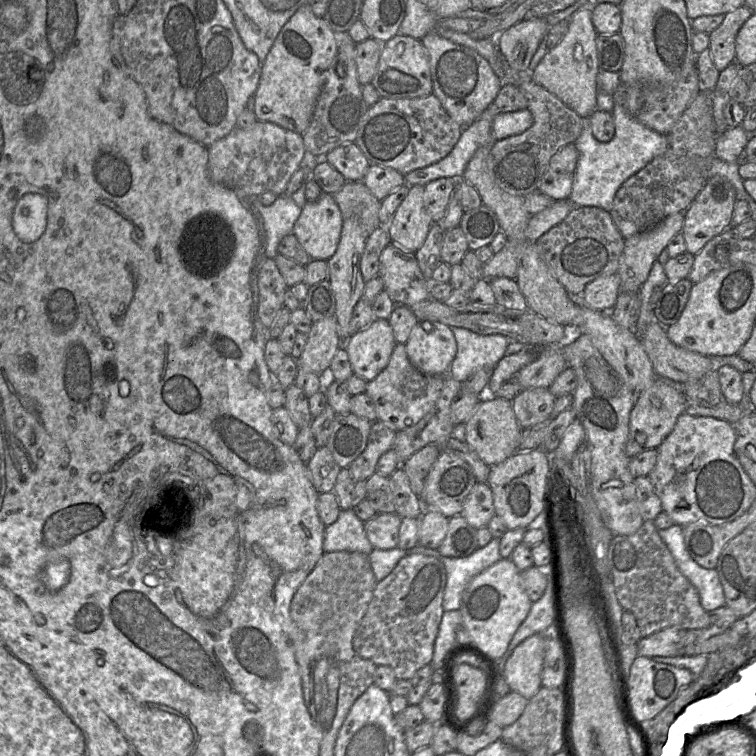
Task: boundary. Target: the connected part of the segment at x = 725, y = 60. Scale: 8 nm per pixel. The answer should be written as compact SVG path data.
M742 5L724 15L723 22L709 33L709 49L719 73L735 61L735 39L743 23L754 12Z

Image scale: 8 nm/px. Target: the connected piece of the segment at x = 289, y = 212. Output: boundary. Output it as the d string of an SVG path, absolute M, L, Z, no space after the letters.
M305 184L291 197L278 196L270 206L264 206L258 197L248 197L251 205L261 214L266 234L266 258L274 259L278 254L280 241L292 233L294 224L299 218L302 207L307 202Z

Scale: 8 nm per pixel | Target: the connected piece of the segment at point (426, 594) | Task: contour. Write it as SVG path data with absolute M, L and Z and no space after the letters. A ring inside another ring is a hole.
M407 554L395 568L376 584L373 598L353 639L355 652L377 666L389 666L397 679L410 680L424 666L431 663L435 640L438 635L444 609L442 606L446 585L443 563L435 557L423 554Z

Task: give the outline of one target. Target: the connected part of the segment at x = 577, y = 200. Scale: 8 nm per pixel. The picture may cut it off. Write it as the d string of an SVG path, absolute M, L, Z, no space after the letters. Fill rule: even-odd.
M614 103L612 116L615 135L611 141L598 141L592 133L589 118L586 118L582 133L575 142L579 159L569 200L578 207L595 207L610 212L622 184L667 149L666 136L639 123L620 104Z

